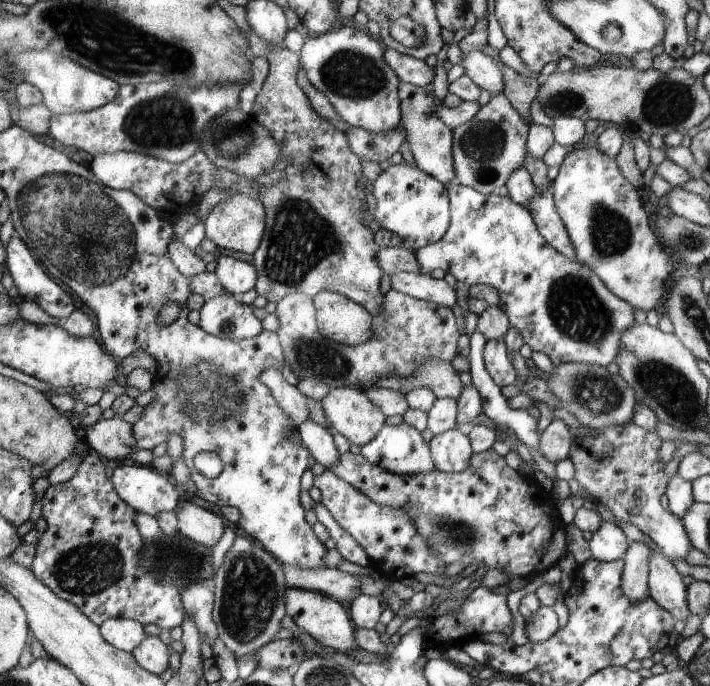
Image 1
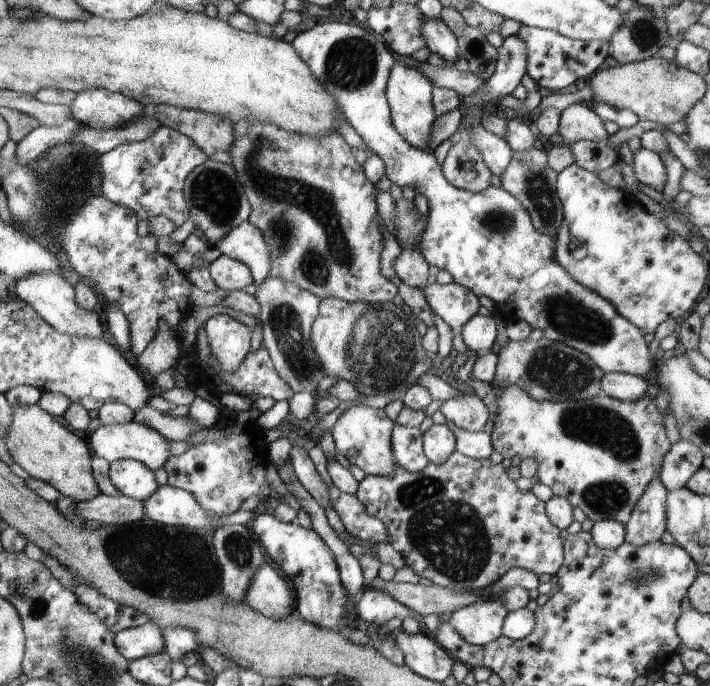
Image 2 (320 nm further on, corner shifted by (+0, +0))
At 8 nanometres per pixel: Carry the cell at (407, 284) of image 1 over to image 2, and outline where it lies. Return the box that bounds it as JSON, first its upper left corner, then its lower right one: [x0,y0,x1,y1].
[420,282,479,332]

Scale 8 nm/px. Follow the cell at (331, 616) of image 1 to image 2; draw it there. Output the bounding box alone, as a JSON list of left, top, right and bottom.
[243,563,295,619]

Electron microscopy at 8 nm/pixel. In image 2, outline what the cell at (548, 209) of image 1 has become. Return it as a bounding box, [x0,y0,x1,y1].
[499,147,563,236]

